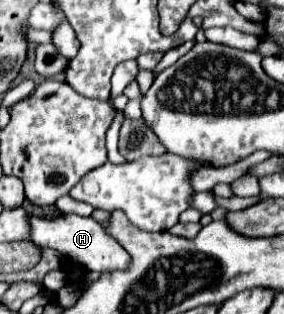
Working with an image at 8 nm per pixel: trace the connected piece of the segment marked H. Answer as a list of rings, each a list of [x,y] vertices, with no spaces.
[[[61,214],[61,218],[43,220],[37,216],[31,216],[31,240],[37,246],[47,246],[57,252],[61,252],[67,260],[75,262],[77,266],[83,266],[89,272],[109,272],[109,270],[125,270],[129,266],[129,254],[109,238],[105,228],[95,222],[91,216],[83,218],[77,214]]]

